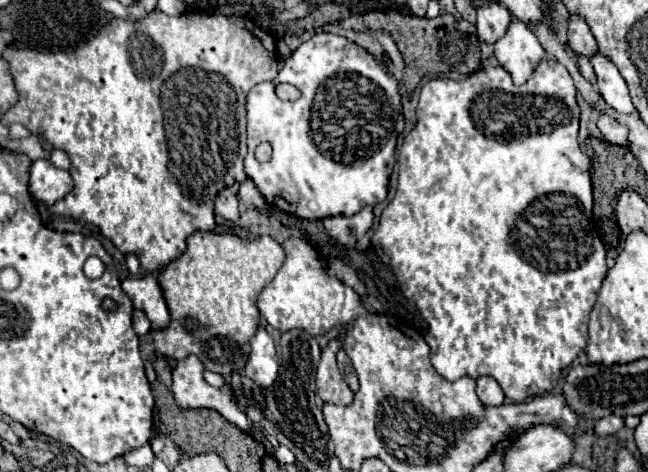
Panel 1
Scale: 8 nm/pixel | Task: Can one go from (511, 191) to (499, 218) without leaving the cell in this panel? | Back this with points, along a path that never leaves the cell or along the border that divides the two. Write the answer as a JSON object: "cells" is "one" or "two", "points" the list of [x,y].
{"cells":"one","points":[[502,205]]}

